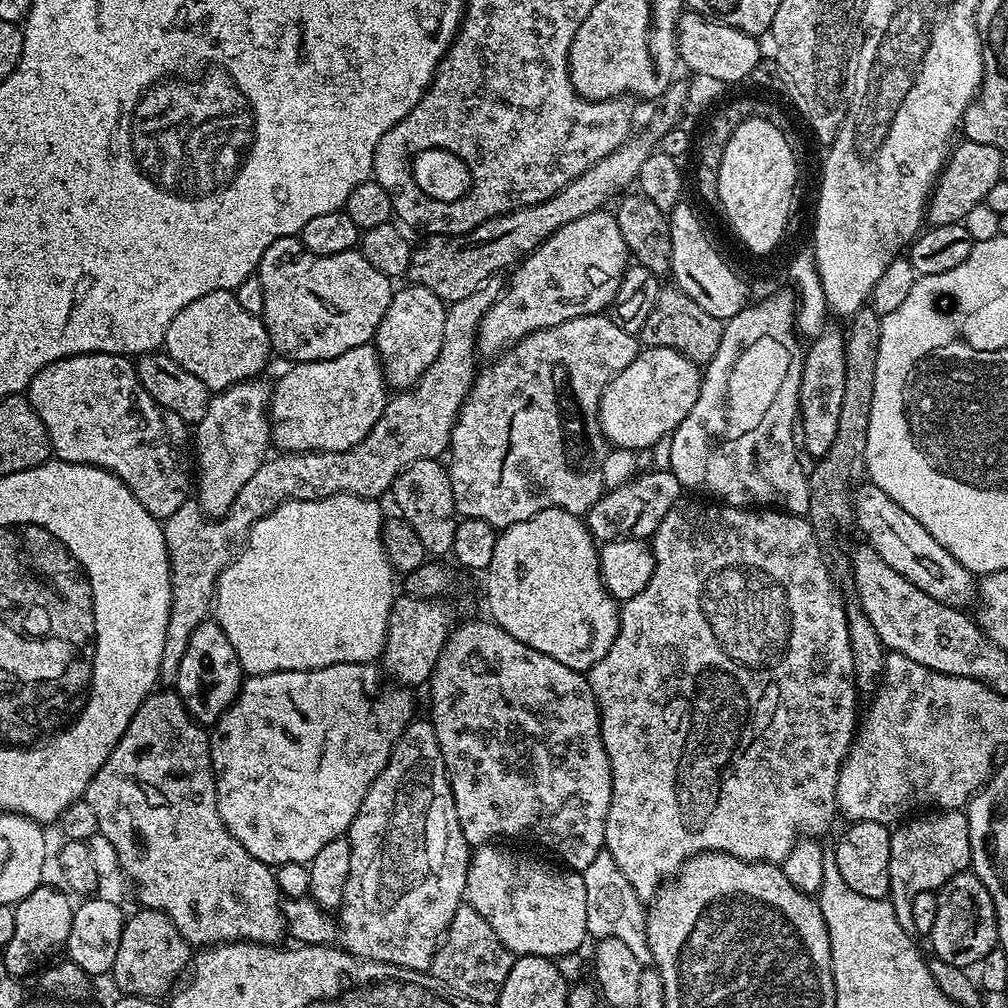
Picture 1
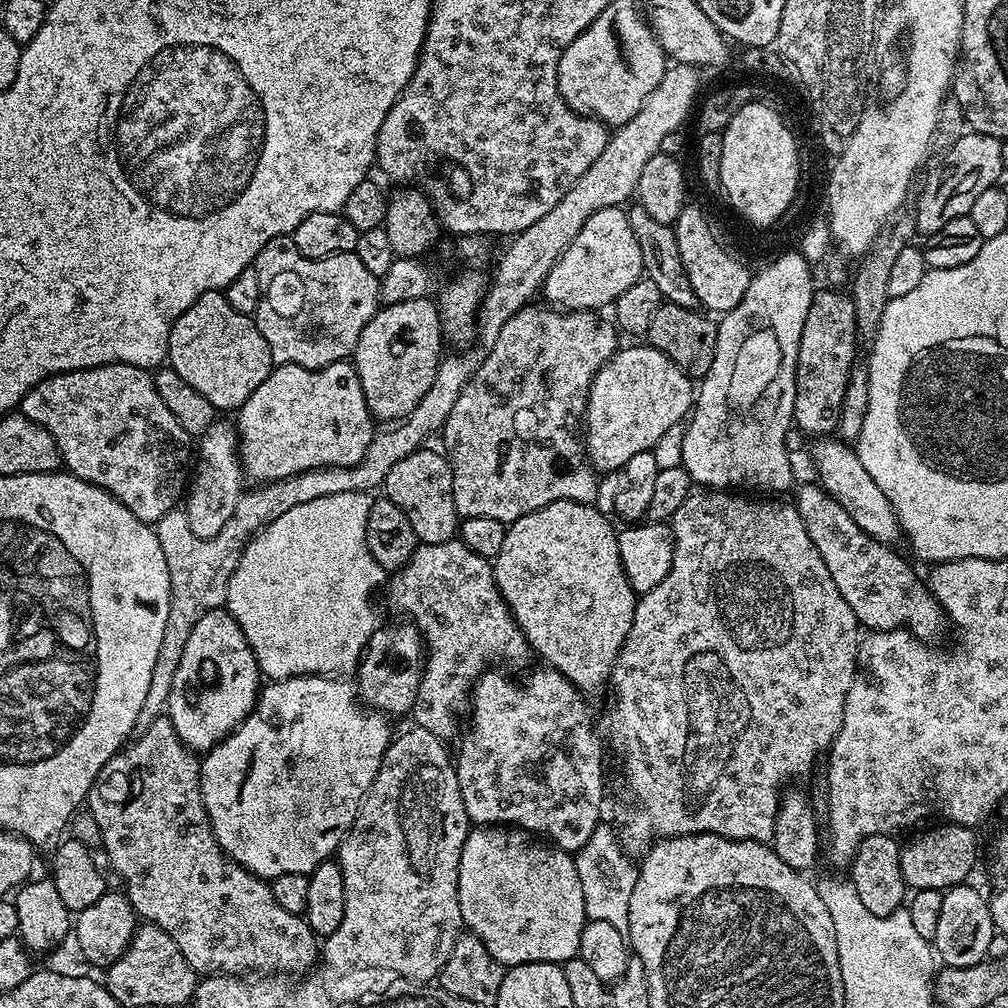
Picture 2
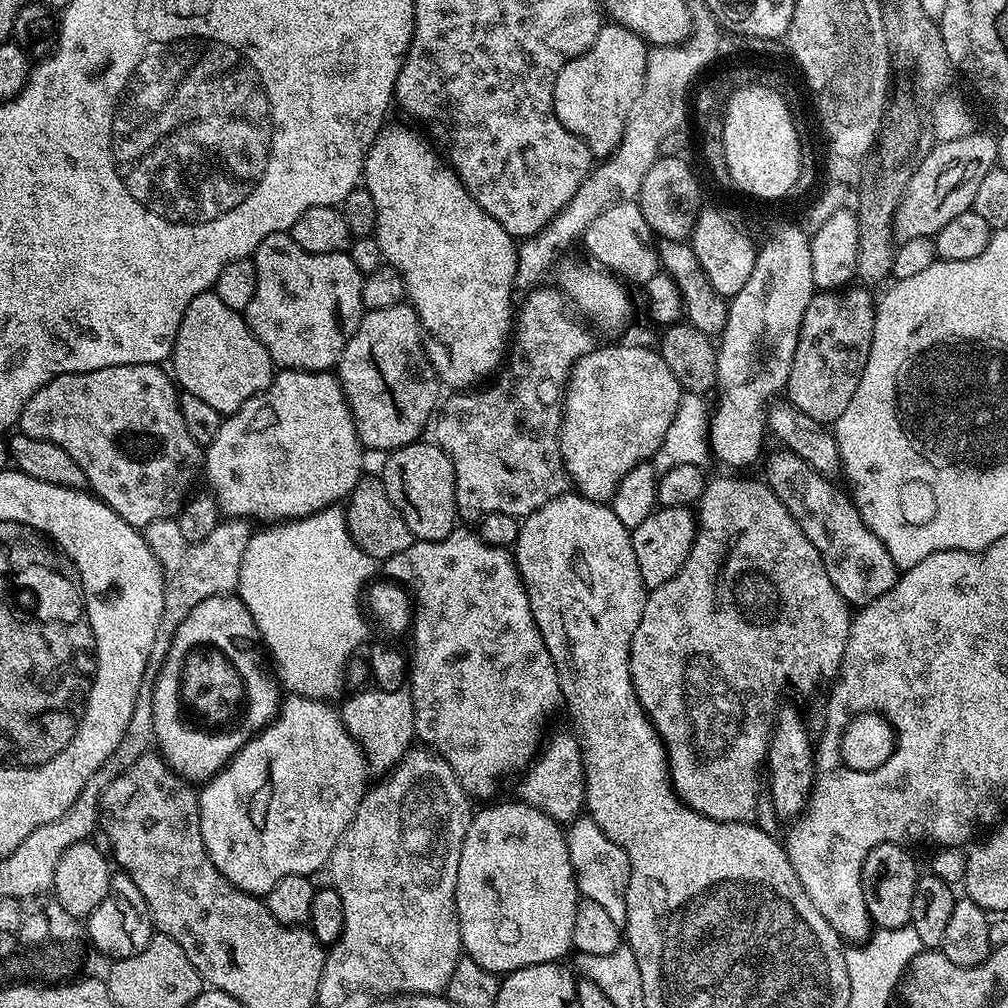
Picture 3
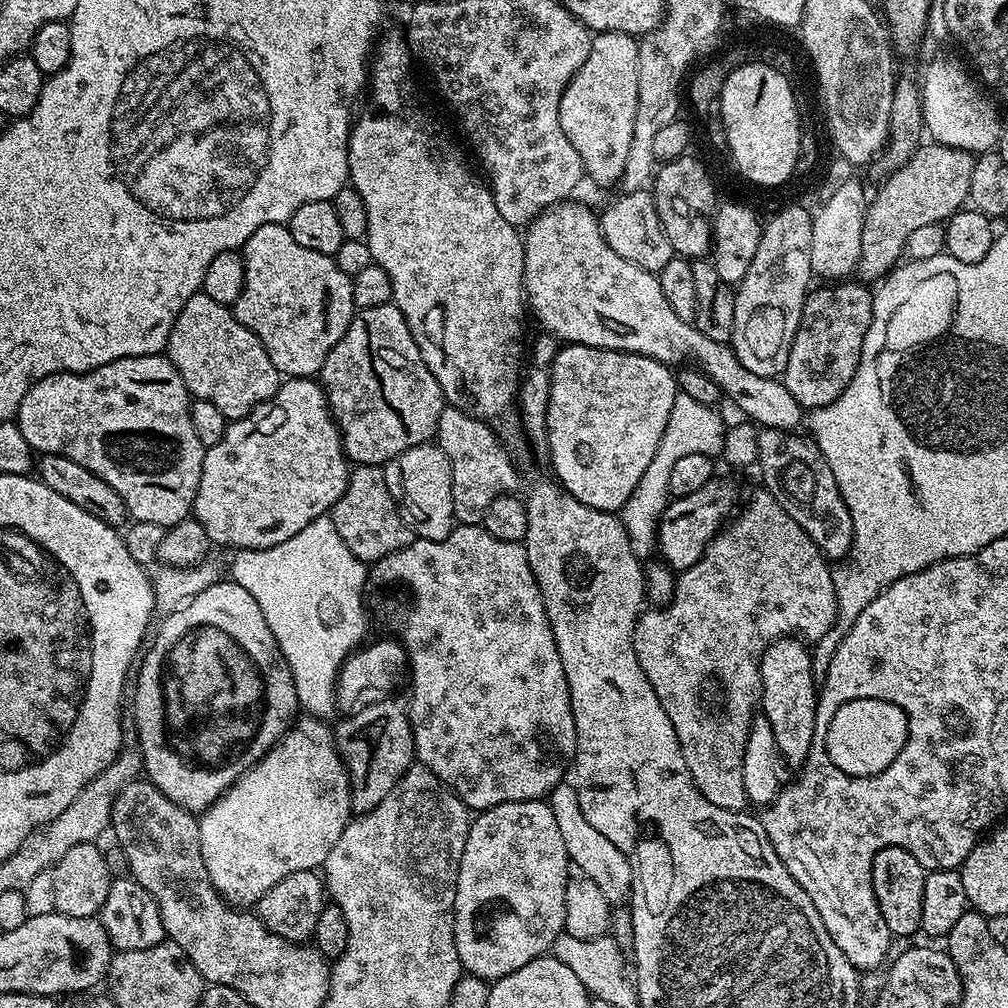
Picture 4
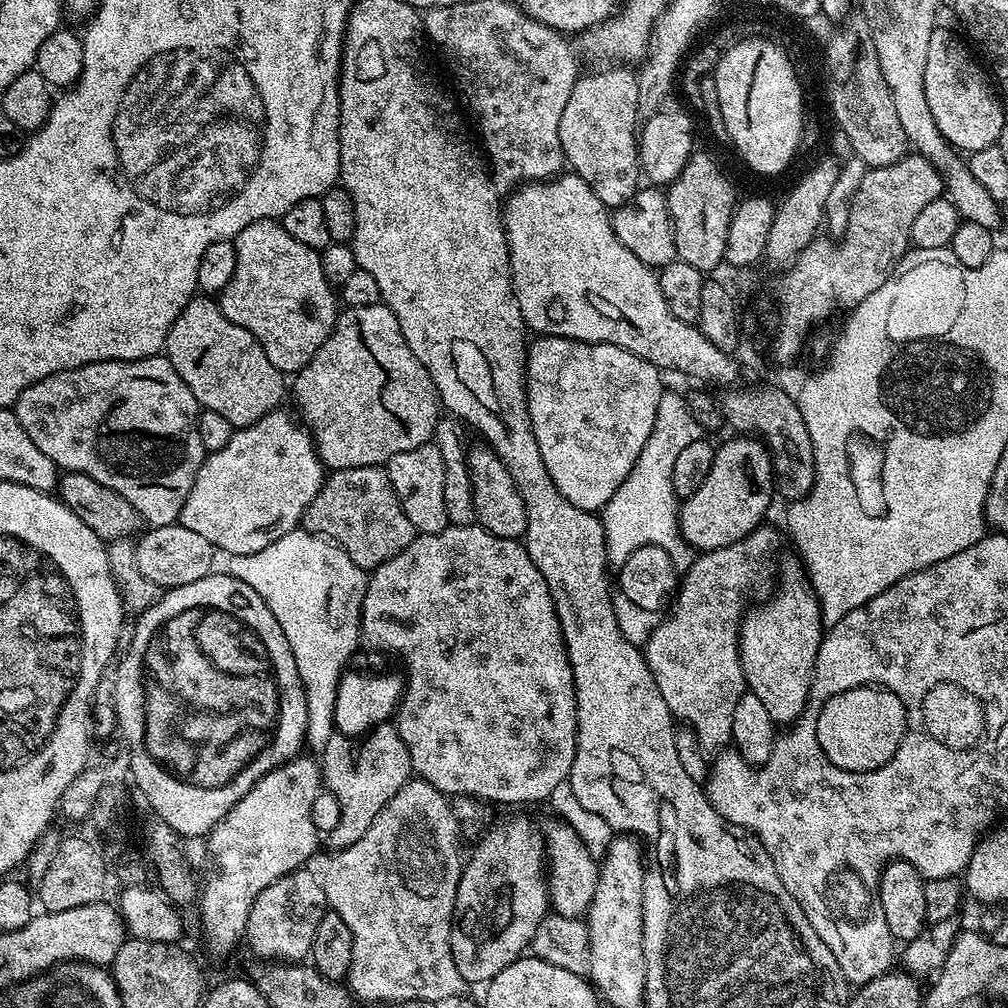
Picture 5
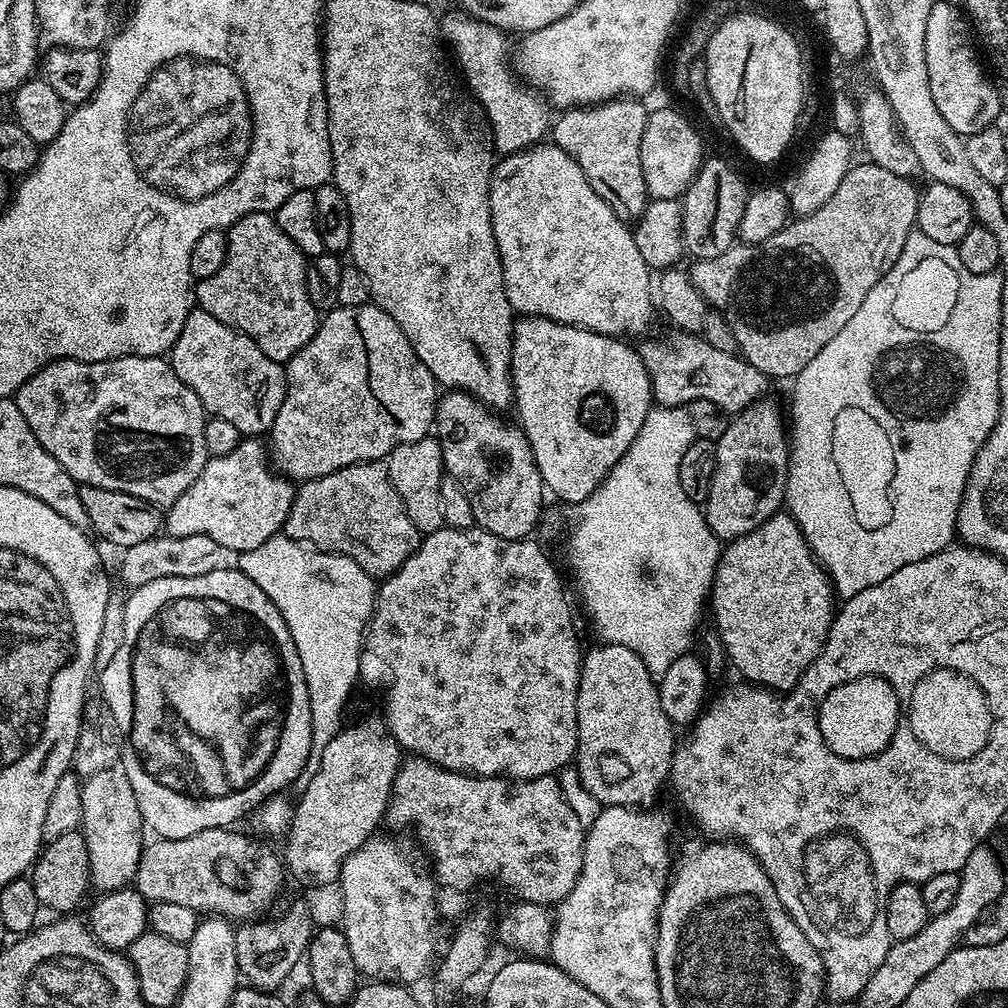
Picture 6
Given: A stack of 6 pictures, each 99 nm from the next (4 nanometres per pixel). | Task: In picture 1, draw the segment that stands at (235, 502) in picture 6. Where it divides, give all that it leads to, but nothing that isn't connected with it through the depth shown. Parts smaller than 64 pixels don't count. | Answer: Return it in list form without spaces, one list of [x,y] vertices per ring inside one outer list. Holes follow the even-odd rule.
[[[371,343],[354,346],[354,350],[346,350],[346,354],[338,354],[338,358],[296,362],[291,367],[292,369],[280,381],[275,381],[272,389],[272,402],[270,405],[272,444],[275,447],[278,446],[277,449],[280,452],[341,452],[342,450],[350,450],[354,446],[358,446],[358,442],[365,440],[370,434],[370,430],[374,430],[374,422],[378,422],[378,418],[382,418],[384,408],[390,399],[390,392],[386,387],[384,370],[380,367],[380,356],[376,353],[375,347]]]

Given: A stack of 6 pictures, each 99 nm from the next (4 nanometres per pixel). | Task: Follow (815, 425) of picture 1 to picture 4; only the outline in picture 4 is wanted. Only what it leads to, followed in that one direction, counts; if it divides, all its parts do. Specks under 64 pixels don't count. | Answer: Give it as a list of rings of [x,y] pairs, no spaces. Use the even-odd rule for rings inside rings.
[[[852,281],[813,289],[804,301],[802,318],[791,343],[782,382],[806,410],[824,408],[836,401],[860,364],[861,348],[872,321],[873,293],[867,285]]]

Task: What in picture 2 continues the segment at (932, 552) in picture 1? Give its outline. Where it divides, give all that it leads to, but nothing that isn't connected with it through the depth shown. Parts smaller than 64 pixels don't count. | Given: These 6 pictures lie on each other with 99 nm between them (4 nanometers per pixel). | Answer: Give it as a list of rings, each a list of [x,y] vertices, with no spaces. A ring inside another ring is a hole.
[[[816,438],[811,442],[812,464],[816,467],[815,479],[820,487],[834,498],[834,502],[838,502],[838,506],[842,506],[842,510],[846,510],[846,514],[850,514],[850,518],[854,518],[854,522],[858,522],[858,526],[862,526],[862,530],[866,530],[866,534],[870,534],[870,538],[889,546],[895,545],[895,540],[899,541],[902,533],[888,493],[879,489],[878,482],[870,478],[855,447],[839,438]]]

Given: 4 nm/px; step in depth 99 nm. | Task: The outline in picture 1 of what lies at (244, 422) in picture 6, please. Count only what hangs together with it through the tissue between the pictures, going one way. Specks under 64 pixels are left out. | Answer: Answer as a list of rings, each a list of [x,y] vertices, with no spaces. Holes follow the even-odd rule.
[[[226,288],[202,294],[181,310],[170,322],[162,348],[182,370],[190,370],[213,393],[259,377],[268,364],[268,352],[273,351],[263,319],[246,314],[238,306],[235,291]]]

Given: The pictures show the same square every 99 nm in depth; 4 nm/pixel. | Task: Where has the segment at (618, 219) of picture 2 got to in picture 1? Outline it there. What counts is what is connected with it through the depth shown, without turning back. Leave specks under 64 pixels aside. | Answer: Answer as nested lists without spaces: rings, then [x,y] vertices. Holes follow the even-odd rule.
[[[611,211],[591,212],[586,214],[586,218],[574,218],[574,222],[566,222],[566,226],[543,240],[535,252],[531,252],[515,265],[511,273],[512,281],[507,281],[506,291],[488,307],[480,328],[476,331],[477,353],[481,357],[495,358],[528,333],[537,332],[539,328],[553,328],[558,326],[558,322],[566,322],[570,318],[603,313],[618,294],[618,286],[629,266],[628,247]]]

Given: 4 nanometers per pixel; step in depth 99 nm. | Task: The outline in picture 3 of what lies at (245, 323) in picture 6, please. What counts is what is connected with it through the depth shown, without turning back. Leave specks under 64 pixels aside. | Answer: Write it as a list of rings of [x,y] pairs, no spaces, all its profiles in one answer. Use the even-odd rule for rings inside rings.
[[[275,232],[267,236],[256,248],[254,259],[258,270],[258,290],[254,290],[254,299],[242,315],[262,346],[266,346],[273,365],[277,369],[294,372],[335,369],[340,363],[342,350],[346,350],[346,342],[350,342],[354,330],[358,330],[360,318],[366,311],[362,302],[365,273],[354,266],[348,252],[310,254],[302,250],[302,246],[298,246],[288,232]]]

